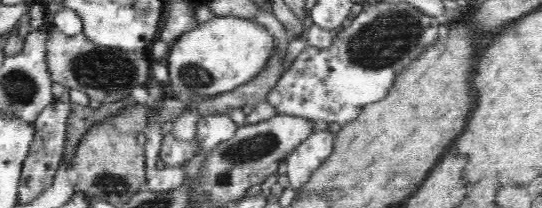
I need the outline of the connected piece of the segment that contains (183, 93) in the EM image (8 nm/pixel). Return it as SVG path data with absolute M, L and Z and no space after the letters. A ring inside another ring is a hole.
M215 16L201 23L199 26L183 33L173 44L165 64L169 67L169 82L164 87L163 95L166 99L177 98L189 101L189 94L214 97L233 91L237 87L248 84L250 80L257 79L269 66L274 54L275 40L269 30L257 25L255 18L236 16Z

